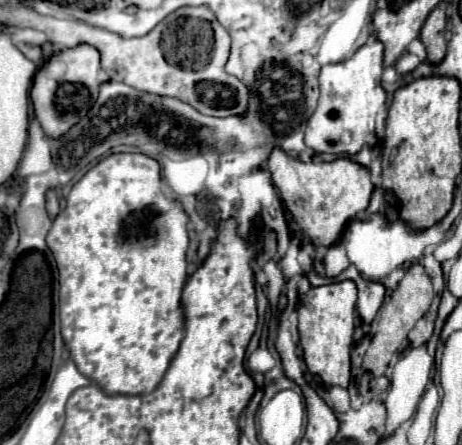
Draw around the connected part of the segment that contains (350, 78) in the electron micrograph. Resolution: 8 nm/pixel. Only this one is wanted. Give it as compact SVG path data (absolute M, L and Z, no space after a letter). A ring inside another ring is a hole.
M369 40L345 62L323 66L319 74L321 96L315 114L307 122L305 144L315 152L357 154L373 132L383 141L387 111L382 108L387 106L387 99L393 98L395 93L391 90L389 96L387 86L392 83L391 79L382 79L383 71L383 44L379 40Z

